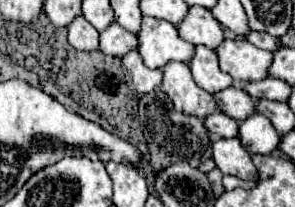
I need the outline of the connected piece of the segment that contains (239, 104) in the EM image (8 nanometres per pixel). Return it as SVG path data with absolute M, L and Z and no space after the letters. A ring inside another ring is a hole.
M224 88L214 94L220 110L234 120L244 120L256 112L256 102L242 88Z

